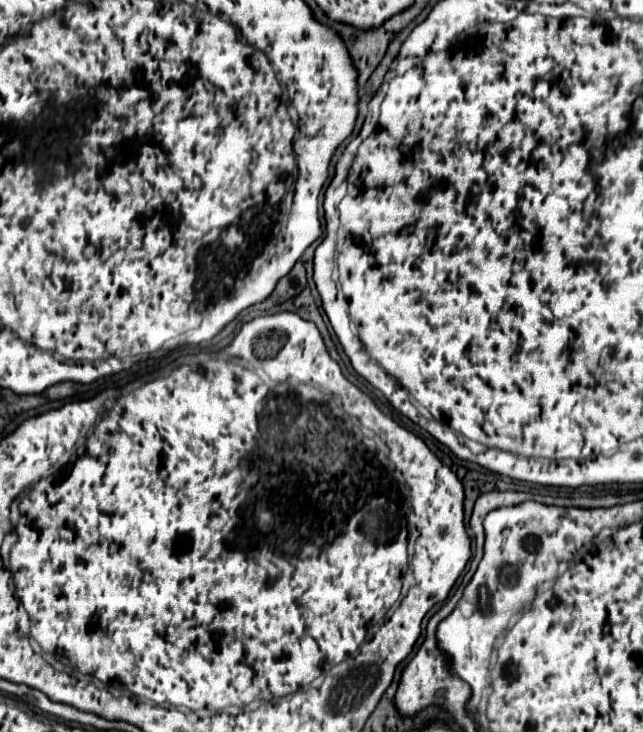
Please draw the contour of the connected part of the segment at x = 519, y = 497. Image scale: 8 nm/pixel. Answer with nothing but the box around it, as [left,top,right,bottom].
[471,491,531,545]

